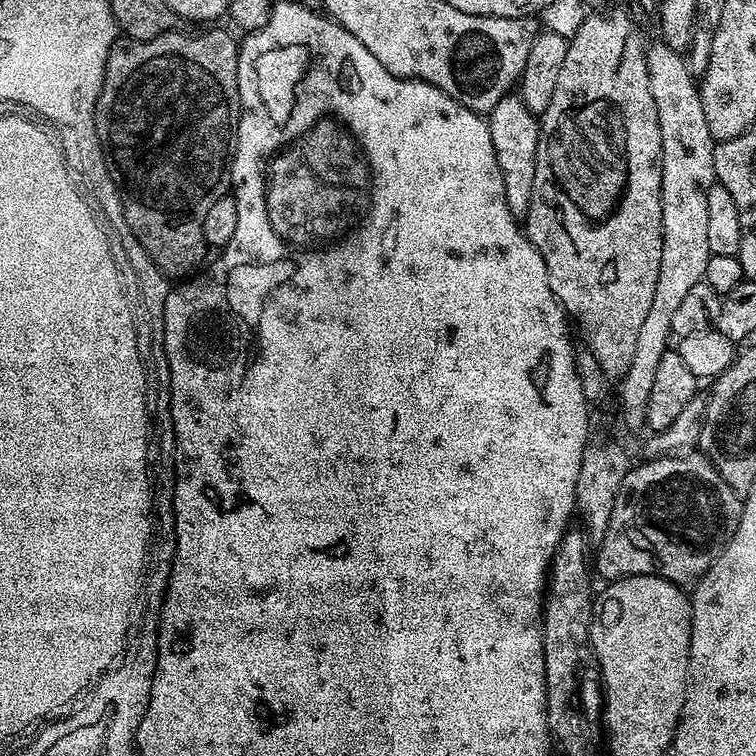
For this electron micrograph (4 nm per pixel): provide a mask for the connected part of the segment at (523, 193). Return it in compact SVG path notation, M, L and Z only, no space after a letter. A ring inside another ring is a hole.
M507 94L487 113L490 142L494 148L494 158L502 176L502 186L506 194L506 206L512 215L524 218L528 215L528 203L532 201L534 190L534 162L538 150L540 122L537 113L526 110L519 95Z

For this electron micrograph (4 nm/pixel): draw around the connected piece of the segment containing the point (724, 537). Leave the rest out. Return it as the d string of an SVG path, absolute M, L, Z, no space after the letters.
M703 454L658 456L643 462L645 464L637 468L636 465L629 467L618 490L618 498L614 498L610 526L606 526L606 534L598 540L600 553L594 556L595 571L597 568L608 582L622 580L626 576L657 576L671 584L695 585L734 534L740 521L741 497Z

